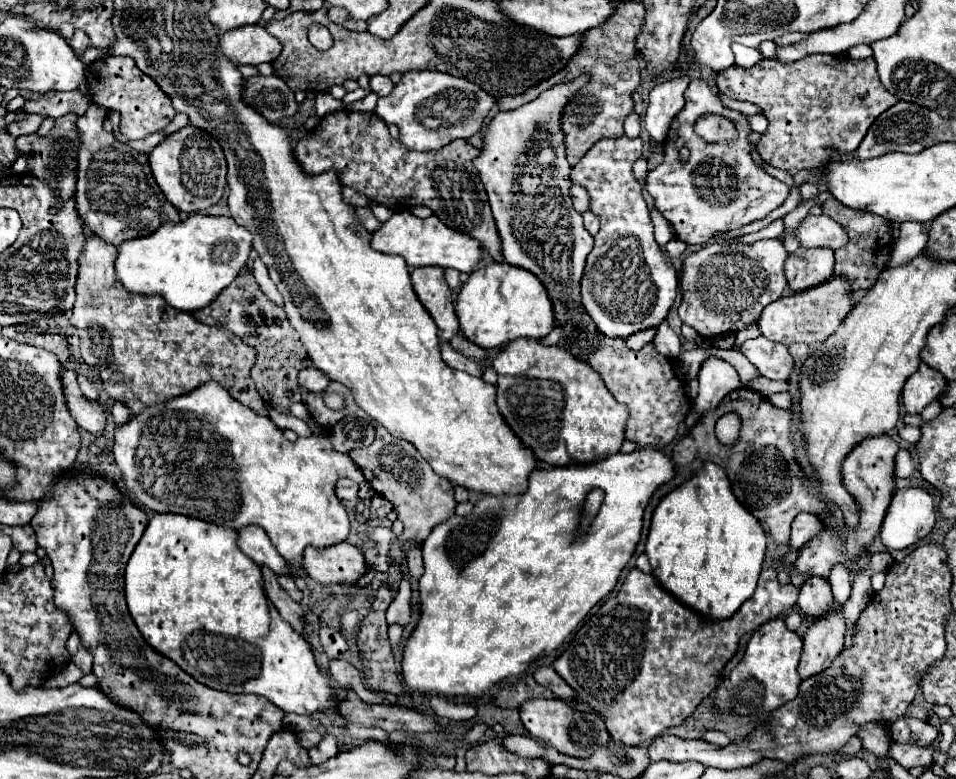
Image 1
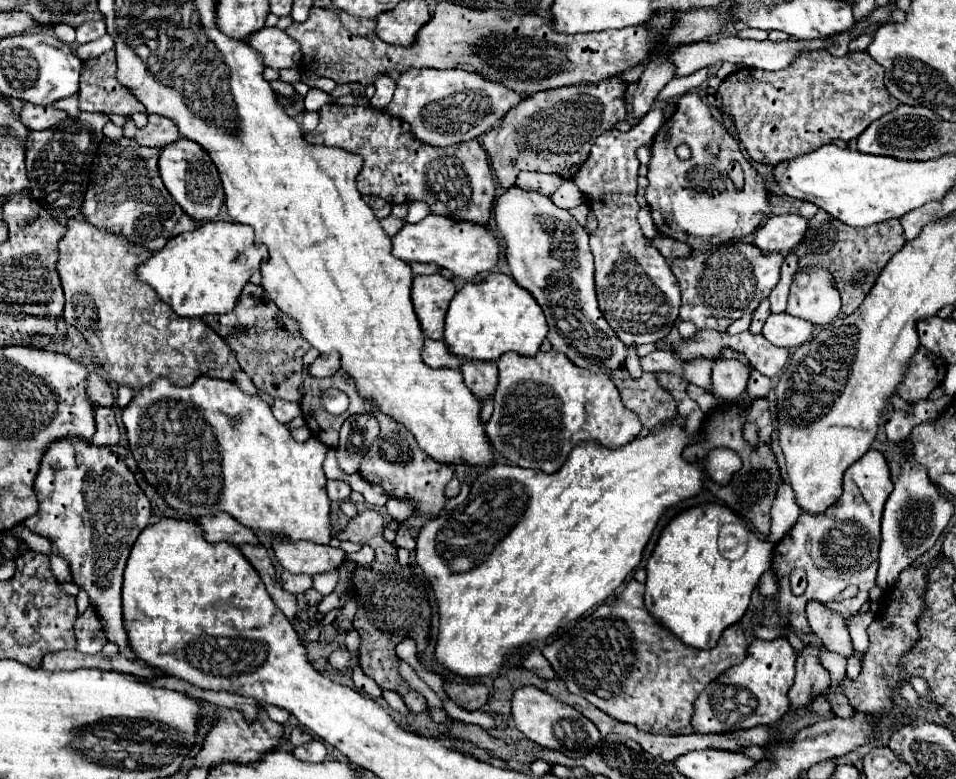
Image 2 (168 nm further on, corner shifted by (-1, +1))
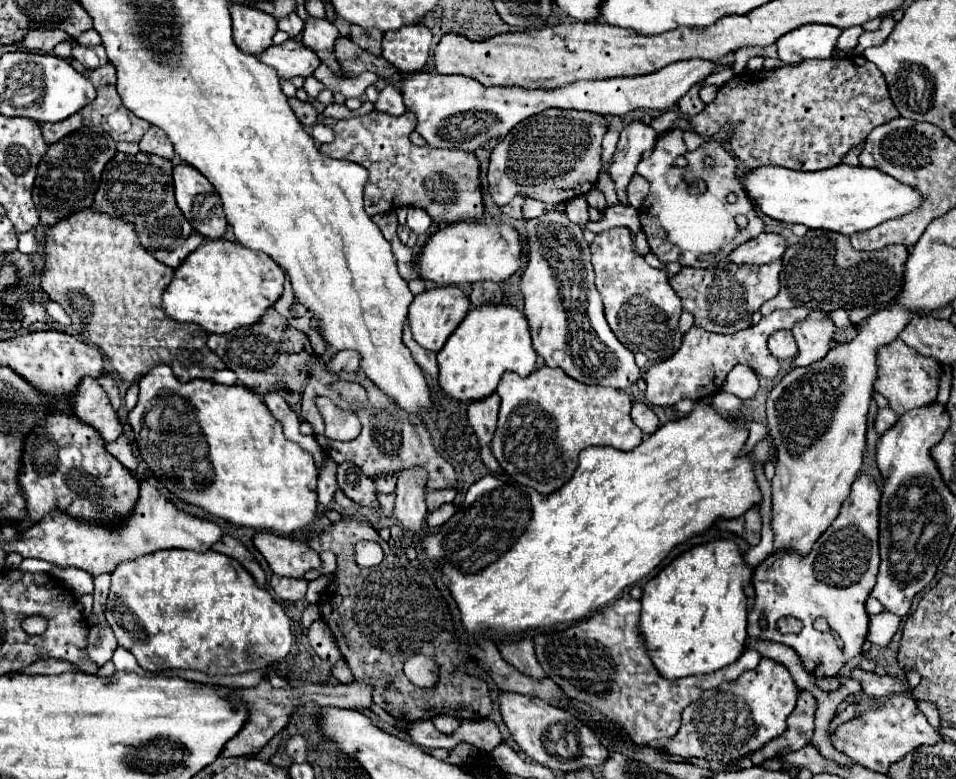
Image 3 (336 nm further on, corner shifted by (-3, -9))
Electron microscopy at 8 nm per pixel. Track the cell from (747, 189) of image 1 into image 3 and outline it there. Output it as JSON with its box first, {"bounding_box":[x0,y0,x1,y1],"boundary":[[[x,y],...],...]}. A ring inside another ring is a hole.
{"bounding_box":[636,129,764,269],"boundary":[[[680,129],[664,131],[656,139],[652,155],[642,159],[636,171],[650,183],[650,193],[638,207],[642,231],[648,237],[650,251],[664,265],[680,261],[682,267],[708,269],[726,259],[726,255],[730,255],[738,245],[764,231],[762,219],[750,199],[746,199],[736,177],[736,157],[716,141],[706,141],[700,149],[688,151]],[[678,155],[688,159],[686,167],[672,167],[672,161]],[[728,193],[736,195],[736,203],[726,203]],[[736,215],[748,217],[748,227],[744,231],[738,231],[734,221]]]}

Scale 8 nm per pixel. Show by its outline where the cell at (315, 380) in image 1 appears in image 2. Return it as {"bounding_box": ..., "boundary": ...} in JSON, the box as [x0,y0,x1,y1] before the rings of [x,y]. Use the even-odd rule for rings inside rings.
{"bounding_box":[308,353,340,379],"boundary":[[[332,353],[332,355],[320,355],[312,365],[308,365],[310,375],[316,377],[316,379],[330,377],[330,375],[334,375],[338,369],[340,369],[340,363],[338,363],[336,353]]]}

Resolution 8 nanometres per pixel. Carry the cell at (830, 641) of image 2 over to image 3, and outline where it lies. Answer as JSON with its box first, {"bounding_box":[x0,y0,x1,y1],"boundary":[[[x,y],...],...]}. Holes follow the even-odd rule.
{"bounding_box":[852,669,906,697],"boundary":[[[854,669],[852,679],[858,679],[864,687],[864,693],[870,695],[870,697],[888,697],[888,695],[894,695],[894,693],[906,693],[904,683],[896,677],[890,677],[890,675],[878,677],[872,671]]]}

